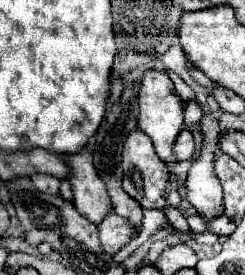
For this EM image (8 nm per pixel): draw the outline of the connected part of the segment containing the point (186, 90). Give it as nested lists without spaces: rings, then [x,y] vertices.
[[[170,73],[170,77],[174,79],[174,85],[176,85],[176,91],[180,93],[180,97],[186,101],[186,99],[192,99],[192,101],[196,101],[196,93],[192,91],[192,87],[188,87],[176,73]]]

